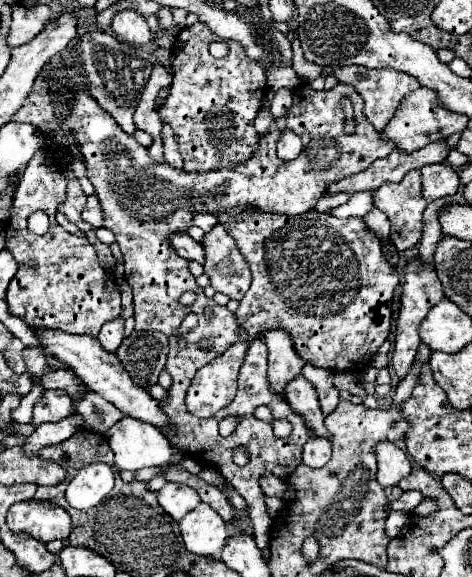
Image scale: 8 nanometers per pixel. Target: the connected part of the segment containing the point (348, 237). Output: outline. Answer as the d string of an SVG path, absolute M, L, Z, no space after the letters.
M247 206L239 214L215 212L217 222L235 238L241 254L245 256L253 282L243 296L235 316L243 328L243 336L227 352L205 364L193 378L187 390L187 408L197 418L209 418L225 408L235 398L237 374L245 356L245 342L261 336L269 328L283 328L291 332L299 356L319 368L349 370L353 366L369 366L377 348L387 340L391 330L391 308L395 288L401 284L395 266L383 256L381 240L367 228L363 218L337 218L333 214L311 210L307 214L269 214L255 206Z

